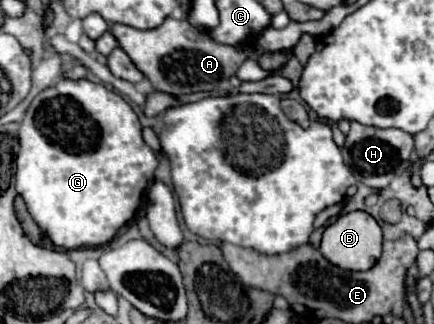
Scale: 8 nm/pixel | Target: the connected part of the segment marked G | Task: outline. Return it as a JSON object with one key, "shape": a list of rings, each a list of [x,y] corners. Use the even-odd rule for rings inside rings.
{"shape":[[[58,80],[54,86],[42,90],[34,98],[34,104],[30,104],[30,108],[22,120],[18,138],[20,138],[20,150],[16,156],[16,192],[24,198],[32,218],[48,234],[48,238],[54,242],[54,246],[60,246],[66,250],[106,246],[120,232],[120,228],[124,228],[134,218],[134,214],[140,206],[140,196],[142,196],[144,188],[148,186],[148,182],[154,178],[154,170],[158,166],[158,160],[156,160],[152,148],[142,140],[142,126],[138,122],[138,116],[130,108],[130,104],[124,102],[122,96],[118,96],[116,92],[104,88],[102,84],[94,84],[90,80]]]}

